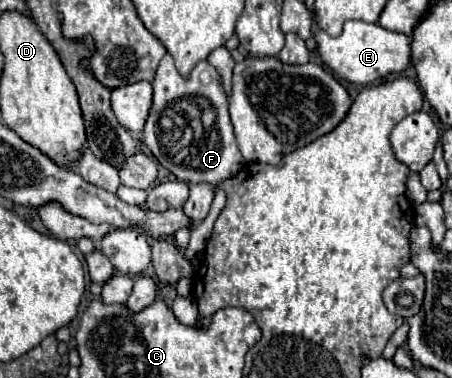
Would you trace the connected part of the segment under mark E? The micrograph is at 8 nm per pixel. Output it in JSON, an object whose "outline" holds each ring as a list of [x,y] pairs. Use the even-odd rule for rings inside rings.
{"outline":[[[348,20],[344,24],[344,32],[336,38],[328,36],[326,32],[318,30],[316,24],[312,26],[312,34],[318,42],[318,52],[324,64],[328,64],[340,78],[354,82],[354,84],[374,84],[384,80],[388,74],[400,74],[410,66],[412,48],[410,36],[392,32],[382,28],[380,24],[368,24],[362,20]]]}

